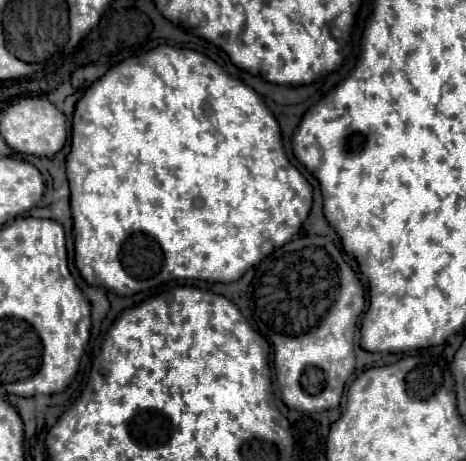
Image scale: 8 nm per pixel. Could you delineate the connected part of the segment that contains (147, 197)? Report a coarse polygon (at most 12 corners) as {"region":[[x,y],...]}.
{"region":[[157,46],[77,102],[75,266],[235,282],[311,186],[261,96]]}

